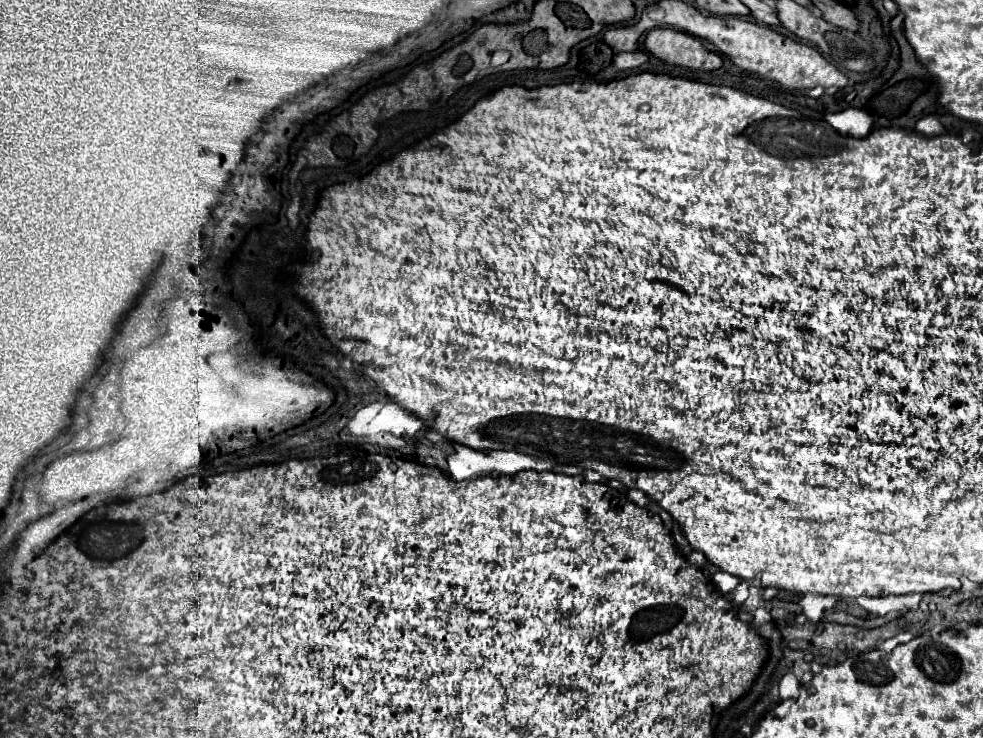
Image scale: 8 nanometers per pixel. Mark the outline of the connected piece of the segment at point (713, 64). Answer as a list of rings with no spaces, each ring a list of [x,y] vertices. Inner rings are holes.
[[[653,28],[645,36],[645,48],[663,62],[689,66],[693,70],[717,70],[723,60],[717,52],[705,48],[705,44],[681,30]]]

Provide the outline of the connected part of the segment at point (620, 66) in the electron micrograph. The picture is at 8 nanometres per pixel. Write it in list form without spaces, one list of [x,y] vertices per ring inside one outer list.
[[[617,52],[613,56],[613,66],[617,70],[629,70],[629,68],[639,68],[647,60],[645,52]]]

